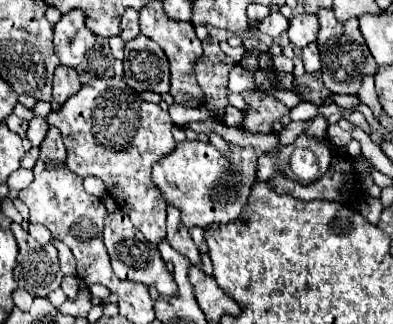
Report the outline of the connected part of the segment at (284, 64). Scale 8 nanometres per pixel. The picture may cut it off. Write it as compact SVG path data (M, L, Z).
M283 54L271 57L273 62L273 67L276 71L292 73L294 64L292 59L284 56Z

